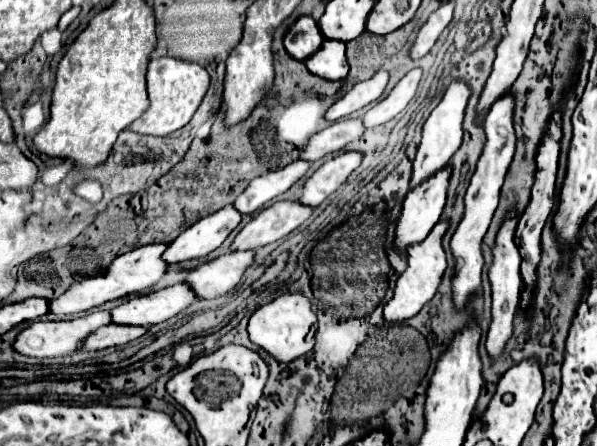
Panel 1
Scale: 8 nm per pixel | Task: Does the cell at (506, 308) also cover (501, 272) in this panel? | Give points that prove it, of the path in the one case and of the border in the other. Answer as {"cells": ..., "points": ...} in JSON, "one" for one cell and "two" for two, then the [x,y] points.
{"cells":"one","points":[[511,307]]}

